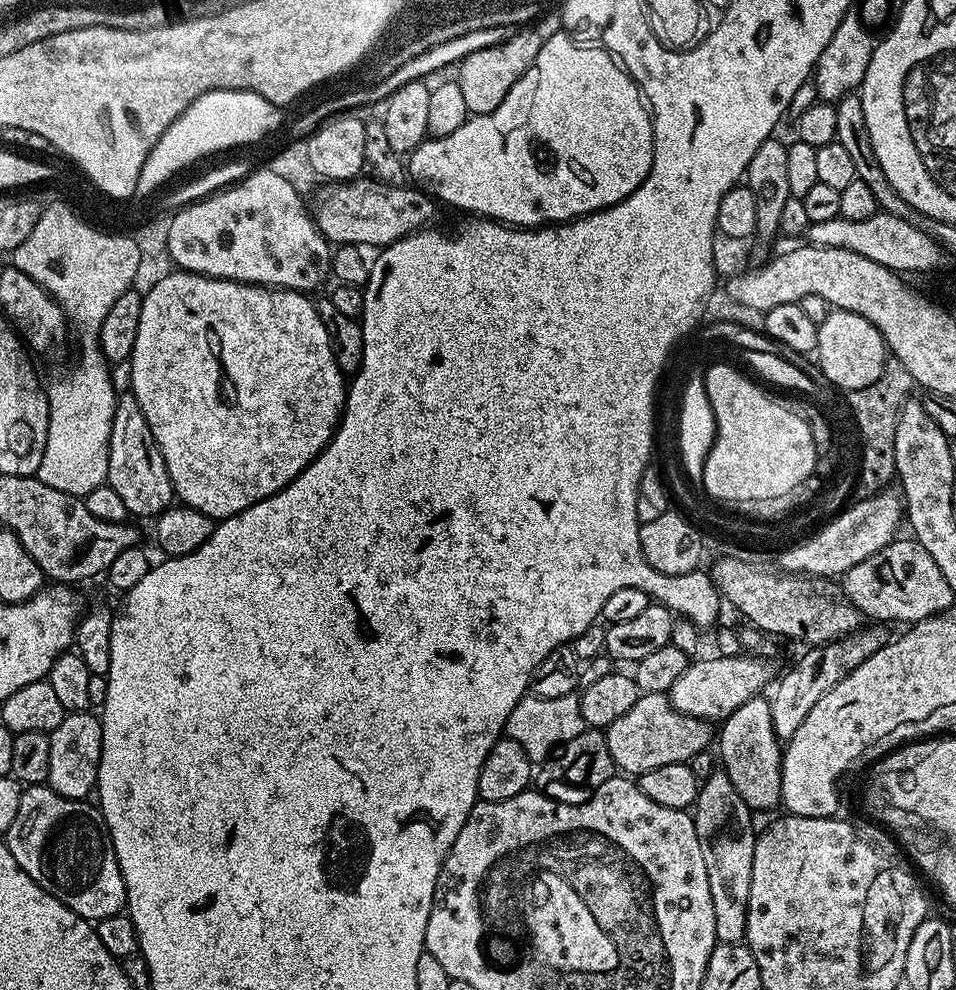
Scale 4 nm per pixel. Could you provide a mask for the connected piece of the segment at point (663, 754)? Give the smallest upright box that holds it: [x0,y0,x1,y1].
[606,692,714,778]

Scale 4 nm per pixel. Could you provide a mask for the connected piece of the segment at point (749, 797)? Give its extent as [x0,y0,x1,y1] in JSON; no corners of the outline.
[716,695,783,812]

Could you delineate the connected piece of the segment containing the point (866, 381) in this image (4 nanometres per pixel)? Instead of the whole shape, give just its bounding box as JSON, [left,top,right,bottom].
[814,310,886,393]

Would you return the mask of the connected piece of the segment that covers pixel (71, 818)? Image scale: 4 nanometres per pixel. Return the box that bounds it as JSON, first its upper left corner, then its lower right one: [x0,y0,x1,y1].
[6,784,128,922]

